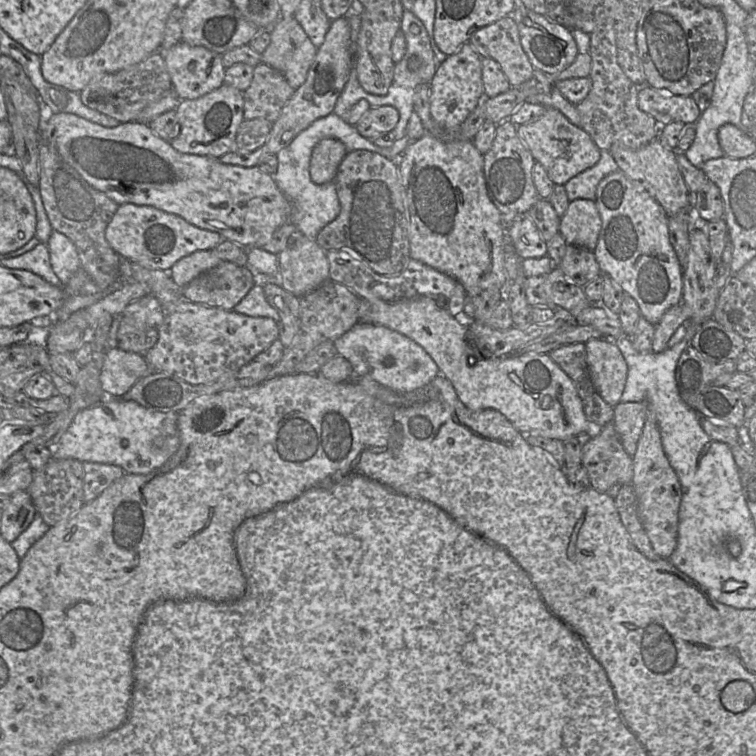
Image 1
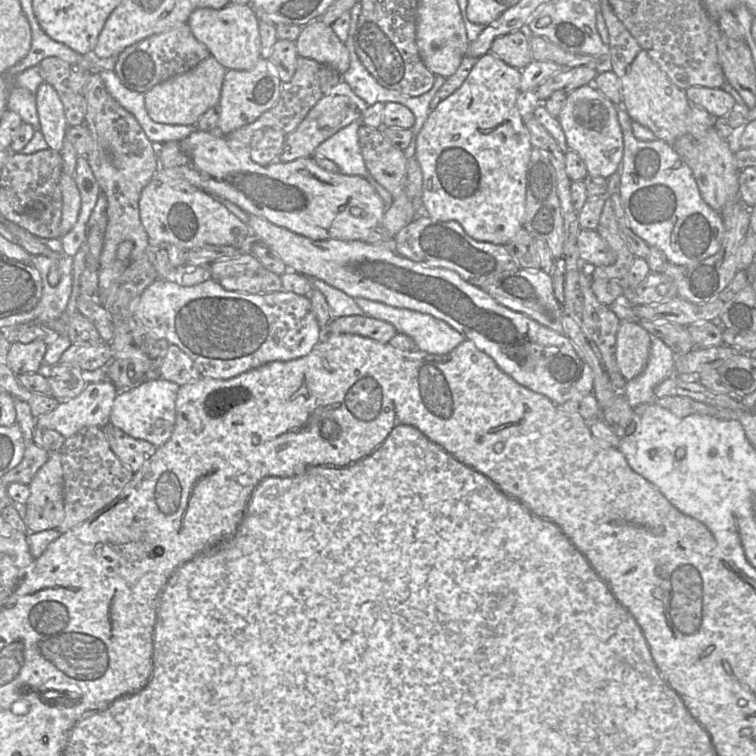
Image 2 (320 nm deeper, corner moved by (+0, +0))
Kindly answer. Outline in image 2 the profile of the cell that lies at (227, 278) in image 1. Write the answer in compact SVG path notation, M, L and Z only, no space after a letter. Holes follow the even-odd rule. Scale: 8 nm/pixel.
M261 269L253 275L221 278L219 283L225 290L249 294L277 292L280 291L282 287L280 276L266 269Z

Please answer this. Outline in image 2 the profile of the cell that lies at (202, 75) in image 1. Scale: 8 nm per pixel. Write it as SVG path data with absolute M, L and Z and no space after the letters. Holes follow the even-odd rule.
M228 4L221 9L198 8L190 14L187 24L193 36L206 46L210 56L227 70L250 70L260 58L259 20L249 4Z

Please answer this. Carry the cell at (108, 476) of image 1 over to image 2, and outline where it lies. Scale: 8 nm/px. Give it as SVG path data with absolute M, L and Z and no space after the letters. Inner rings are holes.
M107 423L103 428L109 446L118 459L134 473L156 452L157 447Z

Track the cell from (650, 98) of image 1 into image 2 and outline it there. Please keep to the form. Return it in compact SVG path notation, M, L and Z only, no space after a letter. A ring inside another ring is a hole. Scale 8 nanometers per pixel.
M696 86L685 93L692 105L703 107L716 118L726 118L736 104L734 97L722 88Z

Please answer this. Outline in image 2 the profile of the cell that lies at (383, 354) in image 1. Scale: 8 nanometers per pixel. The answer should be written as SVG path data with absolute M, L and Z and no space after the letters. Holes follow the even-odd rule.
M356 298L355 301L366 316L392 324L399 334L407 335L414 341L416 349L428 354L448 354L466 340L461 333L453 329L446 322L429 314L404 308L396 308L365 298Z

